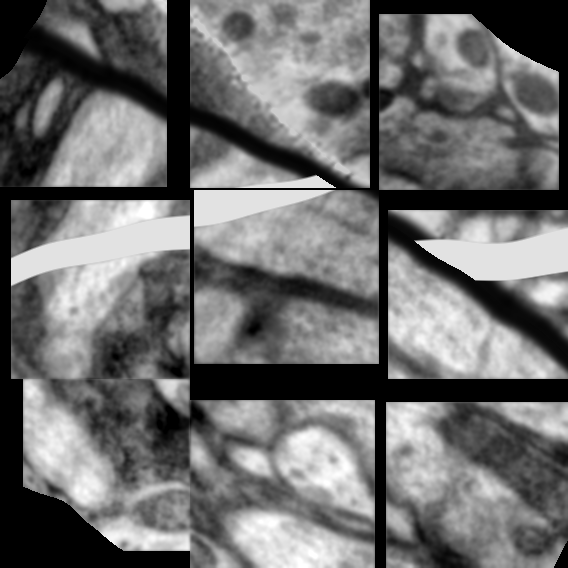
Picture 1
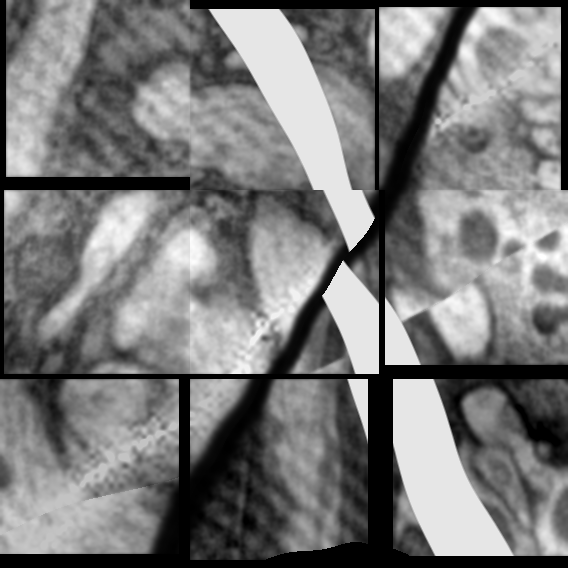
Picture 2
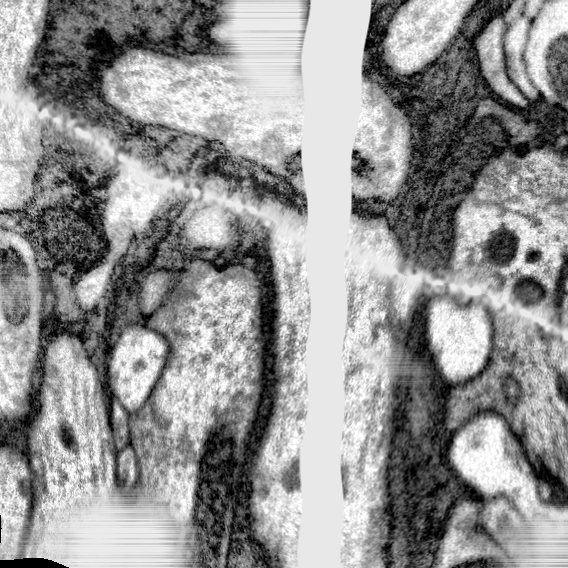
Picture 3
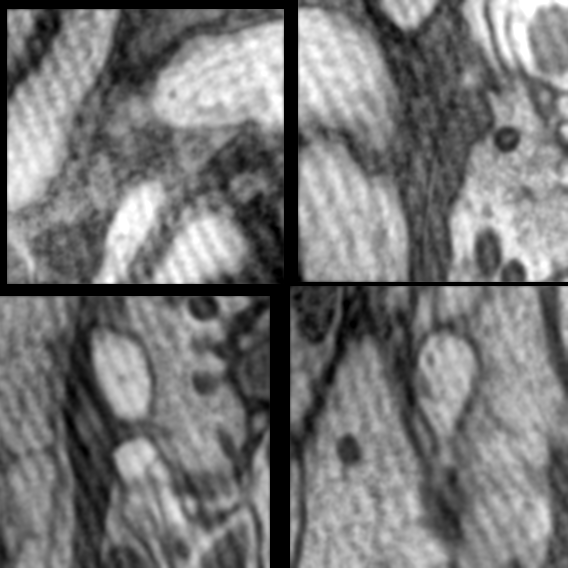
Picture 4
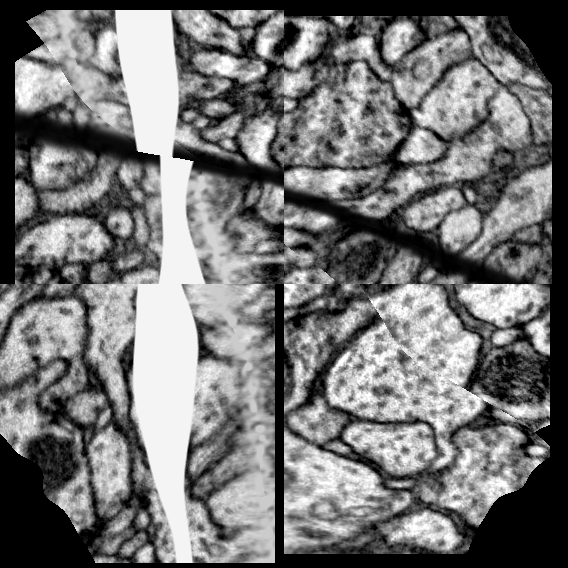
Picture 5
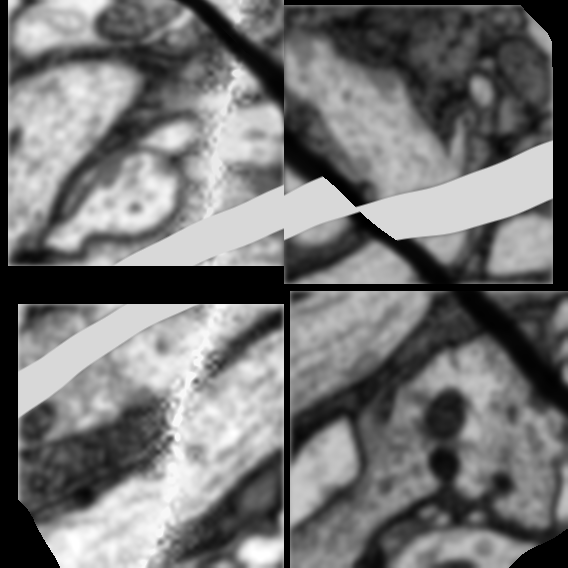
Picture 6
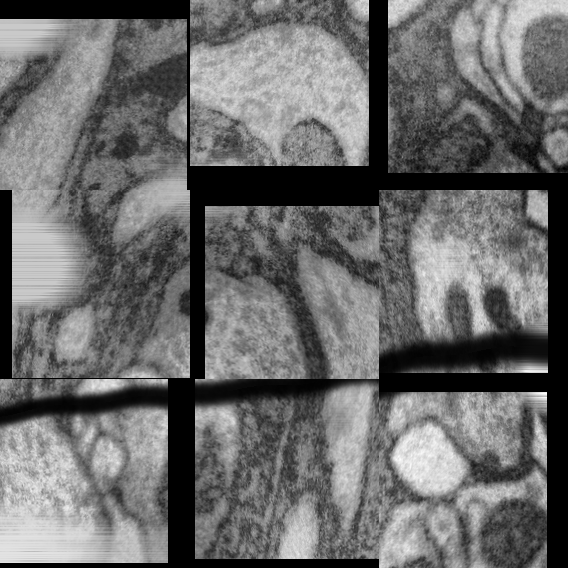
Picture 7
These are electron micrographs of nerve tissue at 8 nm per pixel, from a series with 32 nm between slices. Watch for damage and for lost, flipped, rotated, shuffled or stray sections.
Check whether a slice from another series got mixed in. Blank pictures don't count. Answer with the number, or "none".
5

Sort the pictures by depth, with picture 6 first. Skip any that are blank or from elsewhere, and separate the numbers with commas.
6, 1, 4, 2, 3, 7

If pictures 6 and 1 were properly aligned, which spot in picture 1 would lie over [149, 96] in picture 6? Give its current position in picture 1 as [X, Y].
[231, 496]

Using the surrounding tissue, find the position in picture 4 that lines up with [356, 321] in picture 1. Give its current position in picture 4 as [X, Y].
[543, 357]

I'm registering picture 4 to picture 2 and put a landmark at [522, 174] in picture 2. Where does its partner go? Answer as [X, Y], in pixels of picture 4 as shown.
[544, 172]

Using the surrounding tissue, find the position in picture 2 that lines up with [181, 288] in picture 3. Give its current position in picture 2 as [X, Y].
[165, 317]

